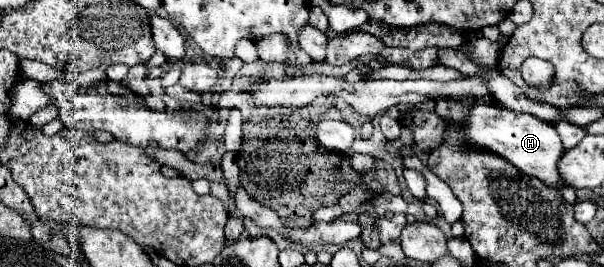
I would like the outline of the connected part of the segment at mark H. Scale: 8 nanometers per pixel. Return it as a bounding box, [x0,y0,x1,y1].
[465,101,567,189]

